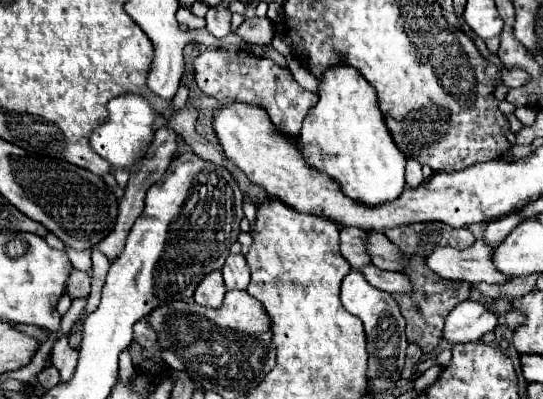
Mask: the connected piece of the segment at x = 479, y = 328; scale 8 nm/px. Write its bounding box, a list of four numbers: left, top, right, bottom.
[443,300,497,344]

